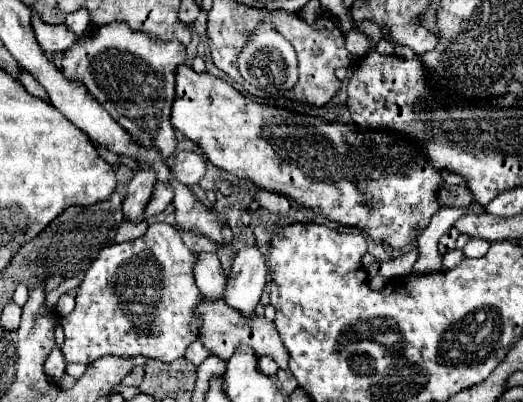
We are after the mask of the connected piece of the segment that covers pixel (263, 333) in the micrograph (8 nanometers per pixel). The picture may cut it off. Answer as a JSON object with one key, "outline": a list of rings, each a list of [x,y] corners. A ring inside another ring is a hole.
{"outline":[[[204,299],[202,305],[198,307],[198,313],[202,315],[200,341],[212,351],[212,355],[218,355],[228,361],[228,357],[232,357],[232,353],[240,345],[248,345],[256,353],[256,357],[268,355],[278,363],[280,369],[288,369],[288,351],[284,349],[284,345],[280,341],[280,333],[276,331],[276,325],[272,321],[268,321],[266,317],[260,317],[256,313],[252,317],[240,317],[222,299],[218,299],[218,301]]]}

